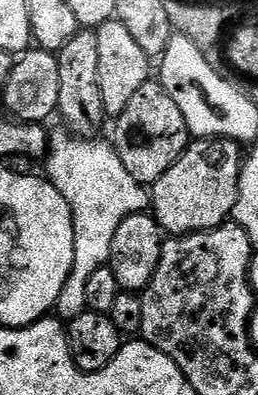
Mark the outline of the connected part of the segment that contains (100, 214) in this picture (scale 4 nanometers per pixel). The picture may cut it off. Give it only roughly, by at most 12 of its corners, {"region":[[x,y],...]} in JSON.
{"region":[[53,131],[46,178],[74,222],[54,309],[86,311],[86,282],[150,192],[100,138]]}

